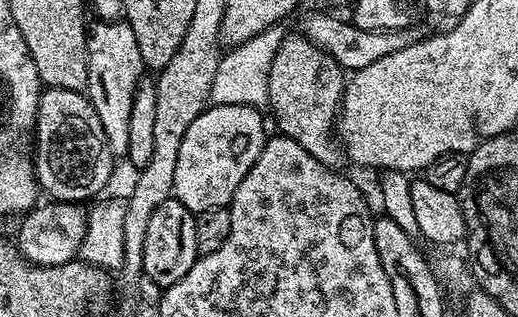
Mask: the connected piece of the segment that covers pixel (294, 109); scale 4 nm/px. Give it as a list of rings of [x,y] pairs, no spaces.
[[[299,33],[289,34],[278,47],[270,66],[267,110],[272,110],[275,130],[290,137],[322,165],[333,169],[345,162],[344,148],[338,142],[338,112],[344,99],[346,72],[322,49]]]

